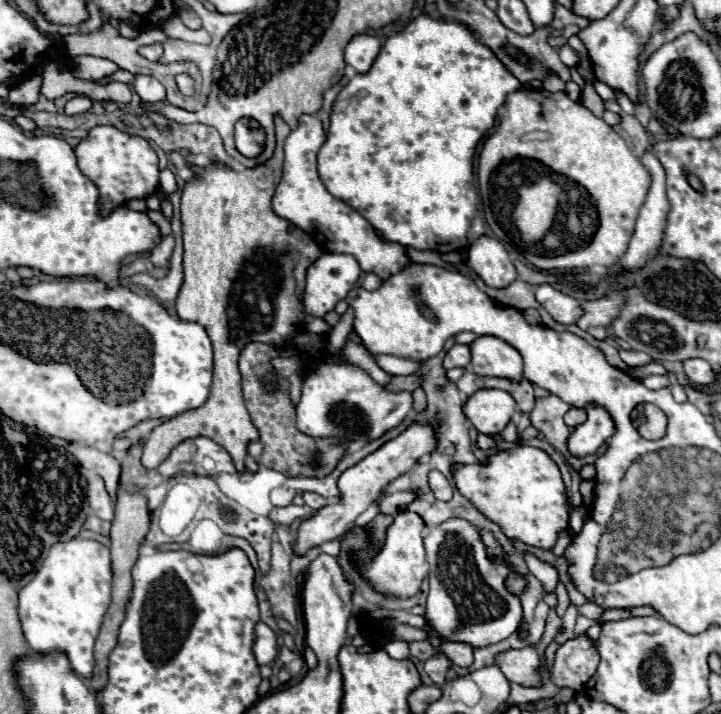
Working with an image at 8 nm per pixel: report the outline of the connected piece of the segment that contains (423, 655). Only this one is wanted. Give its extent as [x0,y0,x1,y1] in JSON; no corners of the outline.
[410,641,434,661]

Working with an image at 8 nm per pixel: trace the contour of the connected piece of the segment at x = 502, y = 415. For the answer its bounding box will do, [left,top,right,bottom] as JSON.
[464,389,516,435]

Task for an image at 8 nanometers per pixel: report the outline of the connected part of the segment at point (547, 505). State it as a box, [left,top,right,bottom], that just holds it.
[455,445,568,549]

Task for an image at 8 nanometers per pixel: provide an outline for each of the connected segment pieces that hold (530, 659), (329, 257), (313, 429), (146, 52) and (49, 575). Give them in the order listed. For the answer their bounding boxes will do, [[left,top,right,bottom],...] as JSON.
[[496,645,542,687],[302,252,361,317],[296,359,412,443],[140,43,162,61],[18,537,112,679]]

